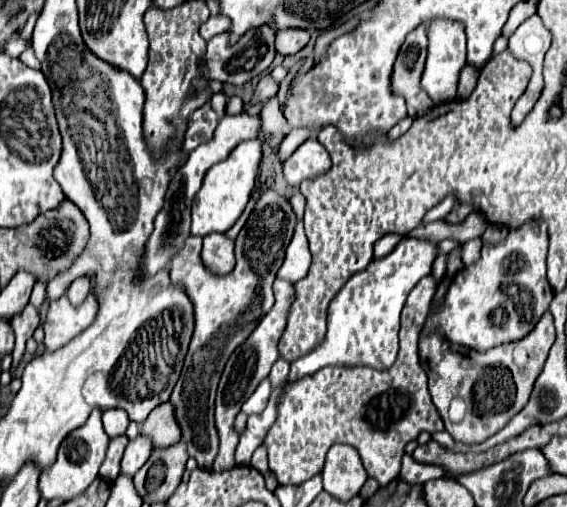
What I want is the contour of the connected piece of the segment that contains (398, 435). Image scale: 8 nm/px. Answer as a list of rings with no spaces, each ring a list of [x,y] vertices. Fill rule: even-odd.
[[[424,278],[408,294],[402,312],[400,352],[388,370],[330,366],[284,386],[276,404],[276,422],[262,444],[268,450],[268,464],[278,484],[306,482],[322,470],[332,444],[348,444],[358,451],[368,476],[376,479],[380,487],[386,486],[399,476],[404,446],[410,440],[416,440],[424,430],[430,434],[444,430],[444,422],[430,400],[428,378],[418,356],[418,330],[428,314],[434,292],[436,282]],[[384,414],[388,414],[390,420],[384,420],[384,424],[368,424]]]

